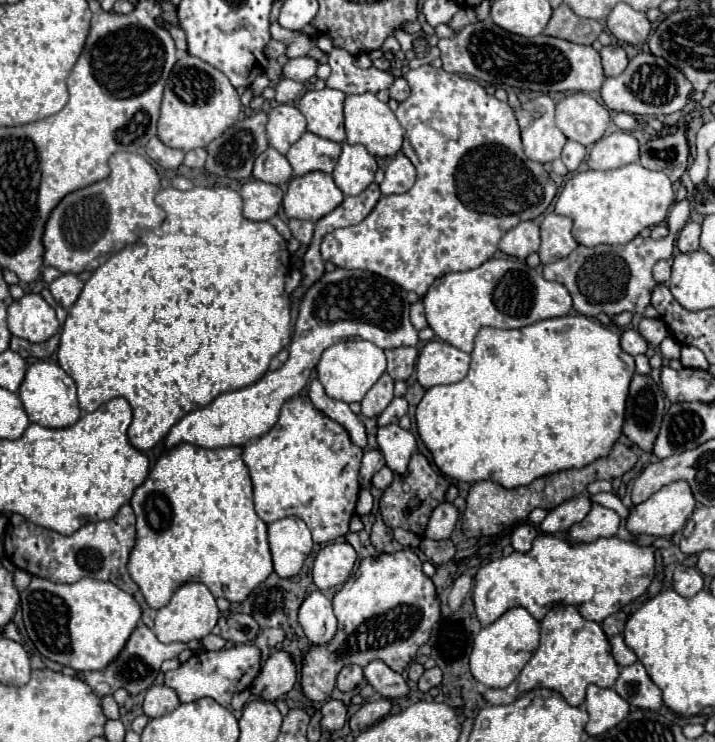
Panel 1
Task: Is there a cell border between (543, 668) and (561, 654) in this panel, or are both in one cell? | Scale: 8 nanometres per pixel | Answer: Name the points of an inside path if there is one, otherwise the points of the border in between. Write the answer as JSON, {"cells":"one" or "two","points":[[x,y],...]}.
{"cells":"one","points":[[556,665]]}

